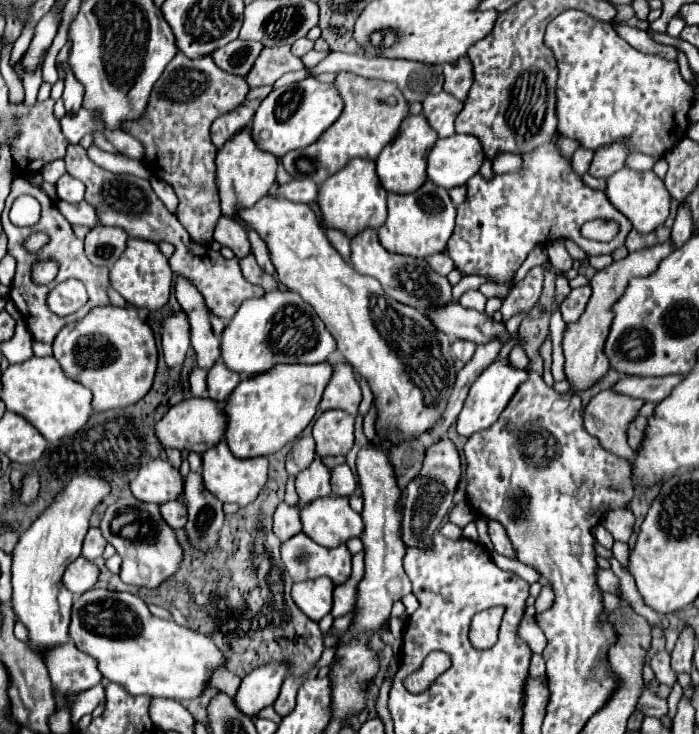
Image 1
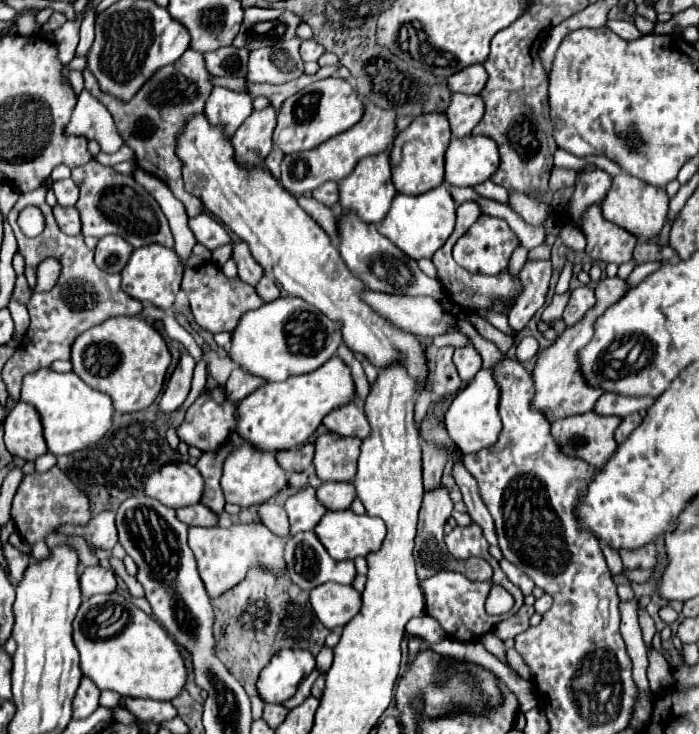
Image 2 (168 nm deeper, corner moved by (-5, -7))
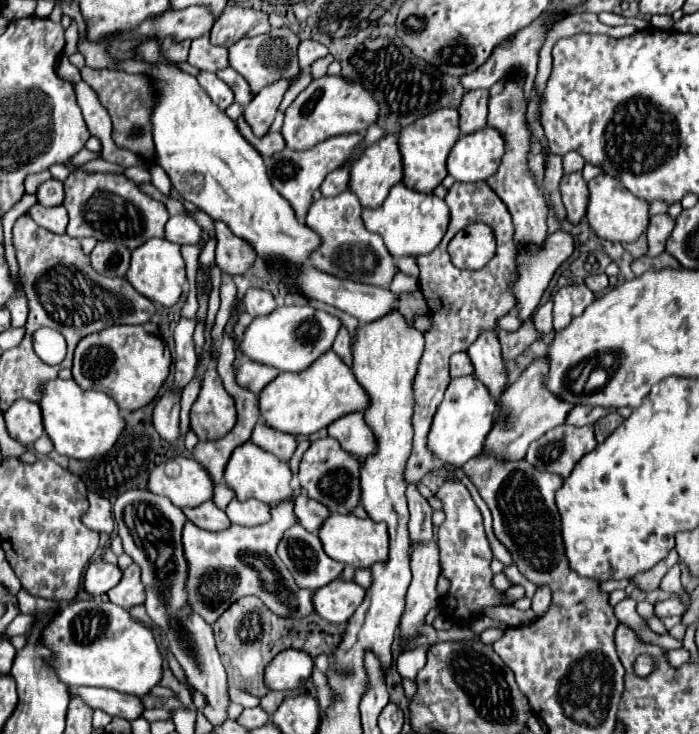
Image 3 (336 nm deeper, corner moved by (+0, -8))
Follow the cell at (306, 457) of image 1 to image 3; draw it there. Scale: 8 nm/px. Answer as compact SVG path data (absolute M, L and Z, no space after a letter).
M257 422L253 428L251 442L261 446L263 450L279 456L281 460L289 460L291 454L295 452L295 436L289 436L285 432L279 432L275 428L267 428L263 422Z

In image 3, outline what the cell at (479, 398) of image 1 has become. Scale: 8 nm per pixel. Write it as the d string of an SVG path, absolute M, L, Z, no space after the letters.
M475 376L453 378L445 392L443 402L439 404L439 408L433 416L431 432L427 434L429 452L435 454L437 460L441 460L449 466L463 468L463 464L467 460L481 454L483 442L495 420L495 410L497 410L497 404L481 380L477 380Z

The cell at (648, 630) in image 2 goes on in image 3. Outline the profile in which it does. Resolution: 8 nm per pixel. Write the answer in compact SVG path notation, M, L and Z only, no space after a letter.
M671 550L671 552L669 552L669 556L667 556L665 560L661 560L661 562L659 562L655 568L651 568L649 572L637 574L637 576L633 578L633 582L635 582L635 584L639 584L639 588L641 588L643 592L651 592L651 590L659 588L661 578L667 574L667 570L669 570L677 560L679 560L677 552L675 552L675 550Z

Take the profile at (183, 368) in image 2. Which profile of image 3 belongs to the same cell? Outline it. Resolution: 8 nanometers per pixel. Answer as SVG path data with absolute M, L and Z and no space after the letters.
M169 386L163 398L157 402L153 410L153 424L159 436L167 444L175 444L181 438L179 434L179 396L173 394L173 386Z

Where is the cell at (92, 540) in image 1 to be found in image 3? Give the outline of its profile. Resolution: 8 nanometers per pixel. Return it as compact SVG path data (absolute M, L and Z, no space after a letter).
M89 492L89 512L85 514L85 524L97 532L111 534L115 528L113 516L111 516L111 504L107 498L99 496L97 492Z

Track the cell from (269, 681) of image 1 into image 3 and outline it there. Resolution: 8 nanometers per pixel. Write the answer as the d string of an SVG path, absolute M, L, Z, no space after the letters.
M283 650L265 668L265 684L271 690L297 690L313 672L313 658L303 650Z

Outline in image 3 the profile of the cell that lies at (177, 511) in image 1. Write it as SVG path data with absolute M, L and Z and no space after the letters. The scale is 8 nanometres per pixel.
M203 502L195 508L185 508L185 516L203 530L225 530L231 526L231 520L223 510L215 506L215 502Z

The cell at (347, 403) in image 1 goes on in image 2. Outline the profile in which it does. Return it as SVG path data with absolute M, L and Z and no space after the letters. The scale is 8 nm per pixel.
M356 401L346 403L346 405L330 411L324 417L324 425L328 431L334 431L334 433L344 435L344 437L364 439L370 433L368 419L366 419L364 411L356 405Z

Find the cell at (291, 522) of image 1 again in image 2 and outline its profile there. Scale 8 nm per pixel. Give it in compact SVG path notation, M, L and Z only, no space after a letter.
M268 501L264 505L260 505L260 519L262 523L280 537L288 537L290 535L290 523L288 523L288 515L284 511L284 507L280 507L276 501Z

